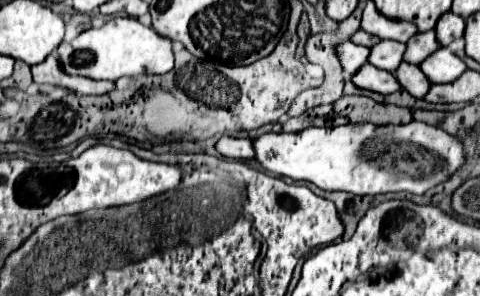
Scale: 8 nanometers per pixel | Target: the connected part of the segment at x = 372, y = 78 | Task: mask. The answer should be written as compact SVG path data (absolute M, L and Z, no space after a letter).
M370 63L364 65L364 67L360 67L360 73L352 75L352 83L356 87L360 87L360 89L376 91L376 93L382 93L382 95L390 95L390 93L400 91L400 85L398 85L394 73L376 69Z

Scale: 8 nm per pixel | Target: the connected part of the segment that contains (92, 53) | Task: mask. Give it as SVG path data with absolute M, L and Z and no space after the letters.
M112 17L98 29L86 29L70 43L62 43L58 49L58 61L68 75L82 75L90 79L116 81L128 75L164 75L174 67L172 41L158 35L152 27L142 25L134 17Z

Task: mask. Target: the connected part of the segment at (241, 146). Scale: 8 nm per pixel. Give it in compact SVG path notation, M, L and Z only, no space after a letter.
M220 137L214 147L222 157L228 157L228 159L252 159L254 157L254 149L252 149L250 139Z

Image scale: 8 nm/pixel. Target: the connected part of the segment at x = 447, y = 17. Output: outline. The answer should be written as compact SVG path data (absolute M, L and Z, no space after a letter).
M448 11L448 13L444 13L444 15L438 19L434 31L436 31L436 39L440 41L440 45L446 47L446 45L450 45L454 39L458 39L458 37L464 35L464 19L458 17L458 15L454 15L452 11Z

